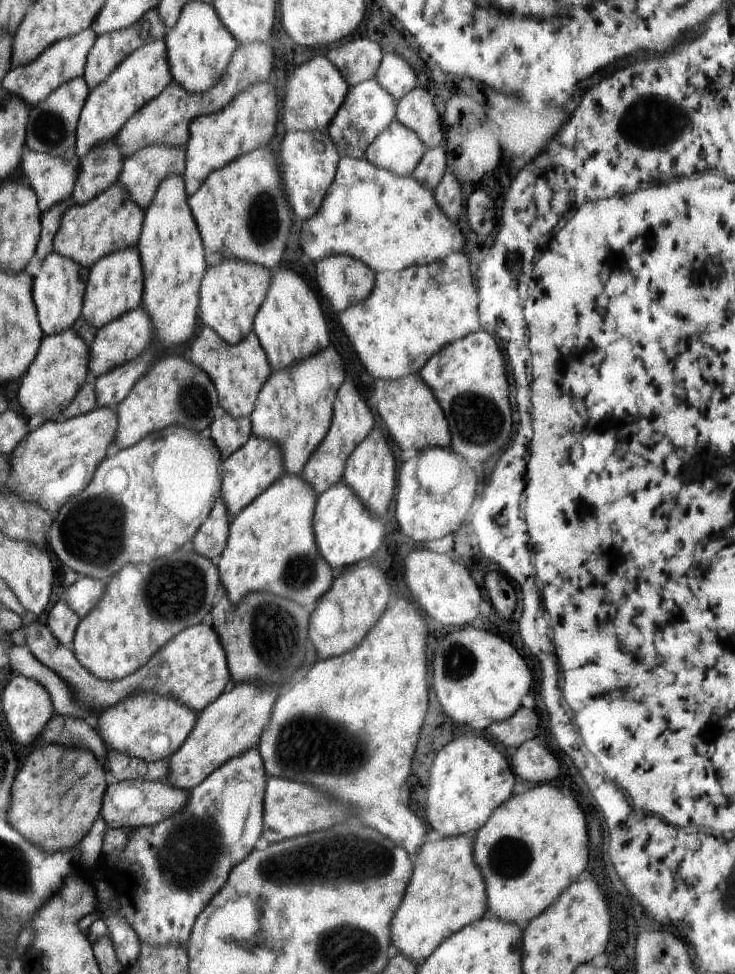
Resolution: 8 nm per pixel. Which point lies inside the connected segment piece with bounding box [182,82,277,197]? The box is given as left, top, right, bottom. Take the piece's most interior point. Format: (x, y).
(246, 124)

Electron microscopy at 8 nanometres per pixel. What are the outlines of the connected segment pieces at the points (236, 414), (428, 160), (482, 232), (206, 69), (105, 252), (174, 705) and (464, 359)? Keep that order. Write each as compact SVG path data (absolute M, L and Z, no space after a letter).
M201 324L197 334L190 340L189 354L193 366L204 371L216 387L220 406L219 412L226 412L232 418L250 417L257 401L257 394L260 392L262 385L266 384L268 377L273 371L254 331L238 344L229 345L209 326Z
M443 145L426 149L421 156L420 162L410 173L410 177L415 178L416 182L433 192L448 172L444 149L445 146Z
M476 190L472 192L466 202L466 214L470 228L476 232L478 240L484 242L488 238L488 234L494 230L494 202L492 198L484 192L484 190Z
M188 1L177 23L164 38L168 66L173 78L189 93L210 90L222 77L239 43L217 17L211 3Z
M119 182L109 186L97 198L83 205L73 204L63 214L60 228L52 243L52 252L88 267L117 250L131 249L139 243L144 210L132 200Z
M143 691L98 713L97 730L108 749L143 761L168 760L192 732L197 712L172 697Z
M479 328L444 346L426 361L426 366L418 373L433 392L445 414L451 436L450 449L464 457L468 466L480 466L486 458L490 458L494 452L502 450L502 446L508 444L512 432L512 406L508 398L510 384L506 380L502 352L488 332Z

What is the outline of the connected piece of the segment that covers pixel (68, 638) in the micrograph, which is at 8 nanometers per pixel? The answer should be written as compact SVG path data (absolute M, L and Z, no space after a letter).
M62 597L50 609L47 626L60 644L64 643L64 646L70 648L80 621L79 614Z

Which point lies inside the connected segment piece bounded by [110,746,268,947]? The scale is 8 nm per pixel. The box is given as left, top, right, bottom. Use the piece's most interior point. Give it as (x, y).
(170, 871)

